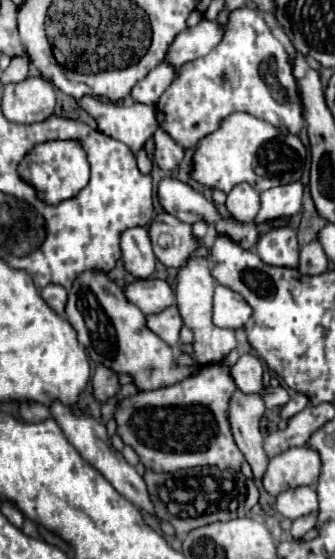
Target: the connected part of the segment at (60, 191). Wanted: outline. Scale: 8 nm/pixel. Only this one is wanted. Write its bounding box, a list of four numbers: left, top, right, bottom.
[20,139,90,205]

